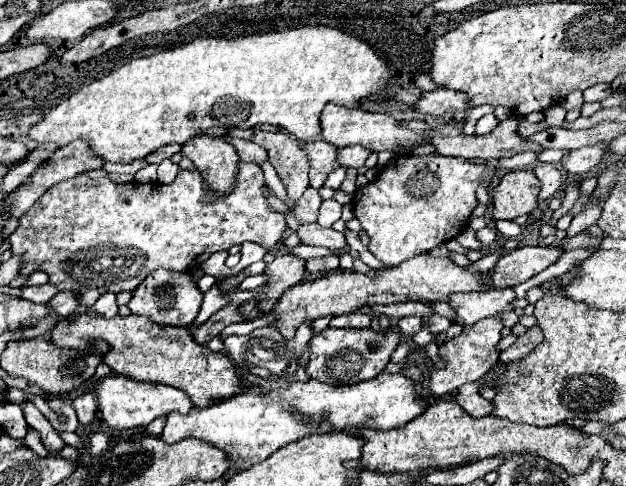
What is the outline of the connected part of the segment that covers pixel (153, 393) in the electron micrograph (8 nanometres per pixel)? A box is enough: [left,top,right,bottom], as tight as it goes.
[93,374,193,430]

